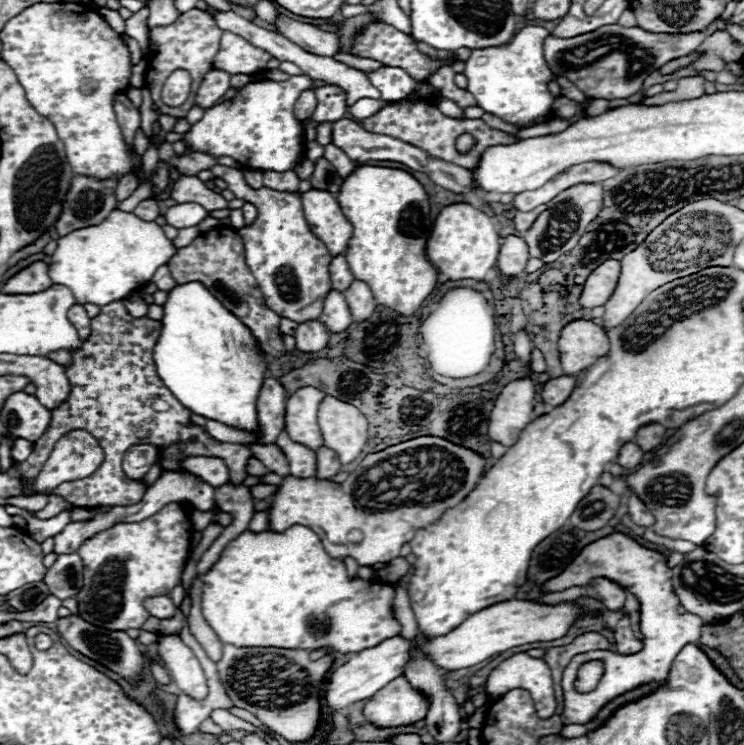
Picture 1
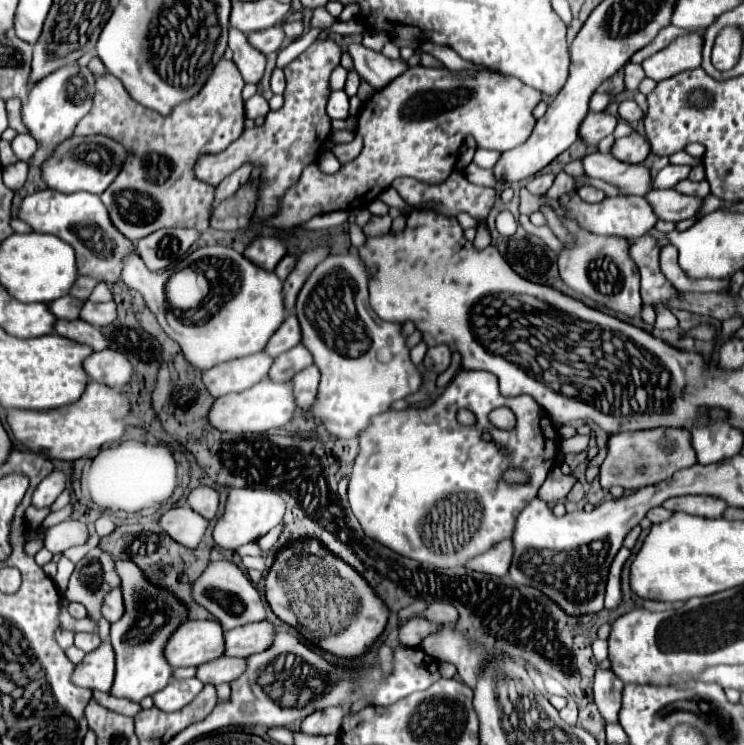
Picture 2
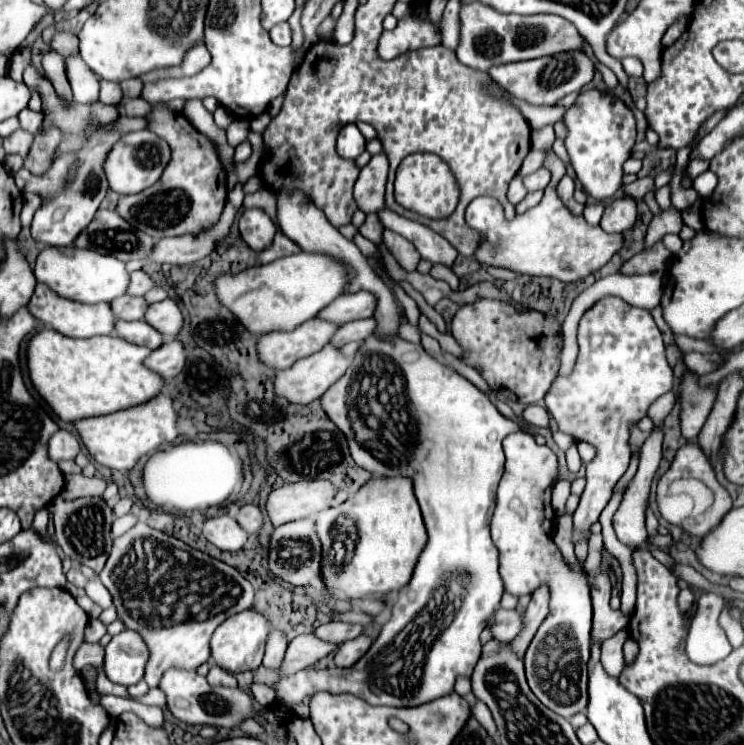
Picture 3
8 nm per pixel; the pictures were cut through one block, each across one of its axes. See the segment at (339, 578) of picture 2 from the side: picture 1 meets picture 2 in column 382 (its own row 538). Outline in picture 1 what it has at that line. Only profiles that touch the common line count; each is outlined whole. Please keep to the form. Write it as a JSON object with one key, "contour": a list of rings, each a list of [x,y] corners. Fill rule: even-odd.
{"contour":[[[610,534],[610,536],[600,538],[598,542],[592,542],[590,546],[586,546],[586,550],[582,550],[582,554],[578,554],[578,558],[574,558],[574,562],[570,566],[566,566],[566,570],[560,576],[552,578],[544,586],[544,590],[560,592],[570,586],[584,586],[590,578],[596,578],[596,576],[606,576],[606,578],[618,582],[620,586],[630,588],[638,596],[638,600],[642,604],[640,632],[642,632],[644,648],[632,656],[624,656],[624,654],[616,654],[616,652],[602,652],[602,650],[574,656],[570,662],[572,672],[564,672],[564,680],[562,680],[562,688],[564,688],[562,722],[564,724],[588,724],[616,696],[622,696],[642,684],[658,684],[658,686],[666,684],[670,666],[672,666],[676,654],[686,644],[698,642],[700,634],[702,634],[702,626],[704,626],[704,622],[699,616],[678,612],[680,604],[678,604],[676,594],[672,592],[672,570],[666,566],[664,554],[644,548],[624,534]],[[590,660],[602,660],[604,674],[592,692],[580,694],[574,690],[574,682],[578,676],[578,672],[574,672],[574,670],[578,670],[584,662],[590,662]]]}

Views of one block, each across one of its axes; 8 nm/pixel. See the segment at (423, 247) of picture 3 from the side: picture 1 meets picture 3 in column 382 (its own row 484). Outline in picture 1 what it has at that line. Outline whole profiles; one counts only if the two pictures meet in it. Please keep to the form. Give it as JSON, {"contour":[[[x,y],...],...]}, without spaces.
{"contour":[[[198,456],[198,458],[186,458],[186,462],[182,462],[182,464],[186,470],[204,478],[204,482],[208,482],[212,488],[220,488],[230,480],[228,466],[224,464],[222,458]]]}

